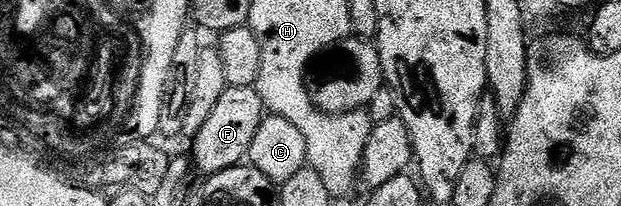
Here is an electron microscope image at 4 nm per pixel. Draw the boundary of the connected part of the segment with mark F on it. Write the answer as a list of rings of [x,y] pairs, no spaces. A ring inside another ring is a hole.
[[[229,86],[223,93],[223,97],[219,97],[215,109],[211,109],[211,117],[207,117],[207,121],[203,121],[203,129],[199,129],[199,133],[192,136],[192,166],[196,170],[198,167],[203,173],[202,176],[205,177],[217,175],[220,171],[238,166],[248,156],[251,141],[255,141],[255,133],[266,114],[256,86]]]

